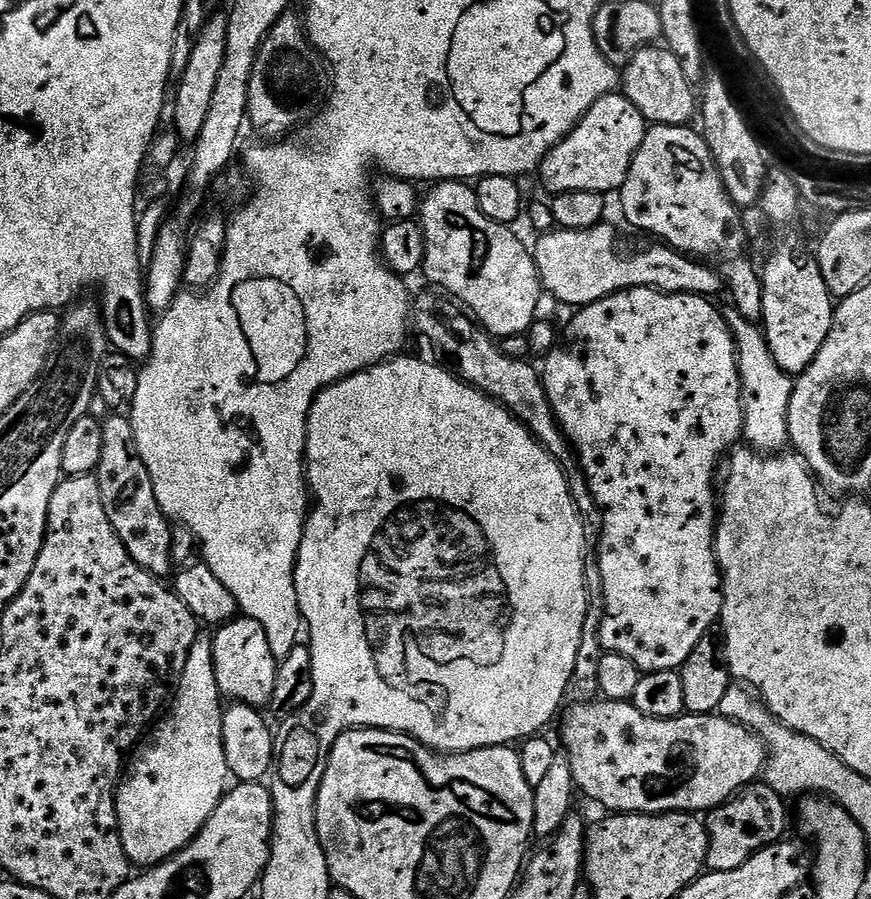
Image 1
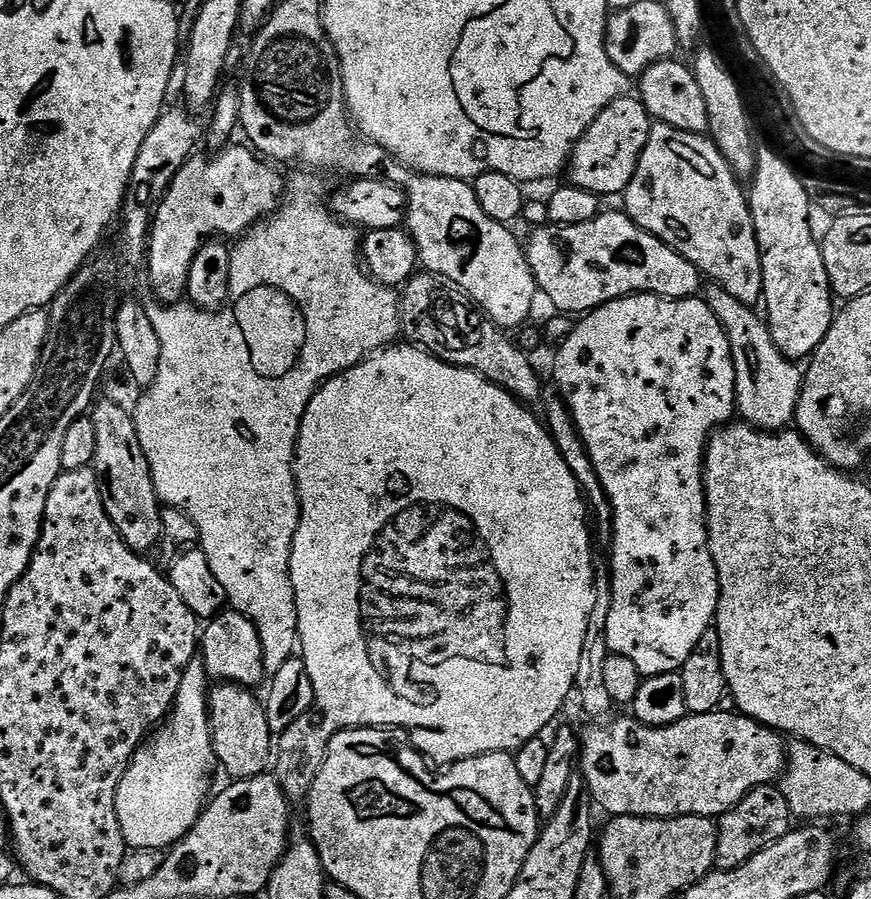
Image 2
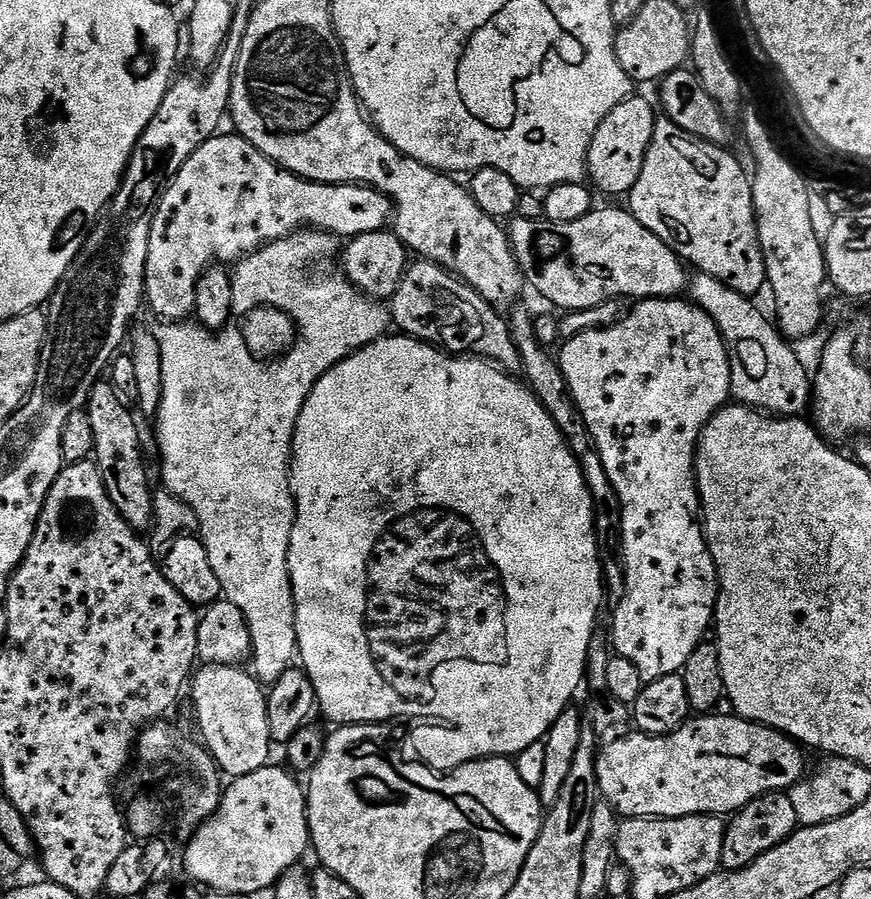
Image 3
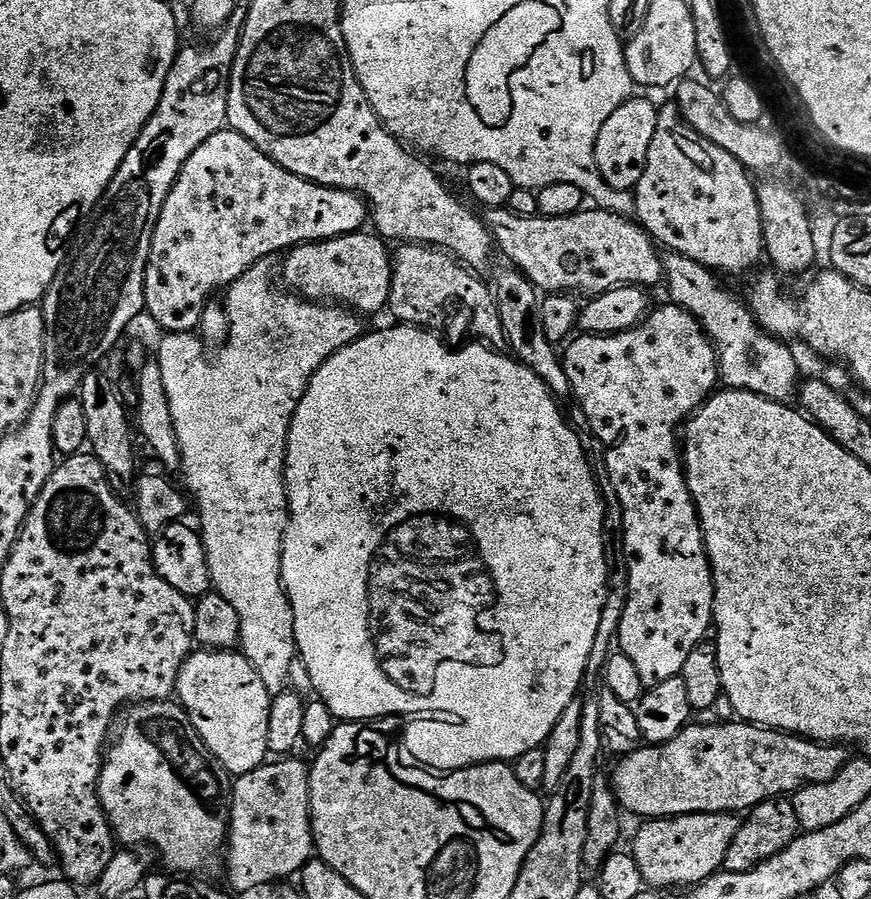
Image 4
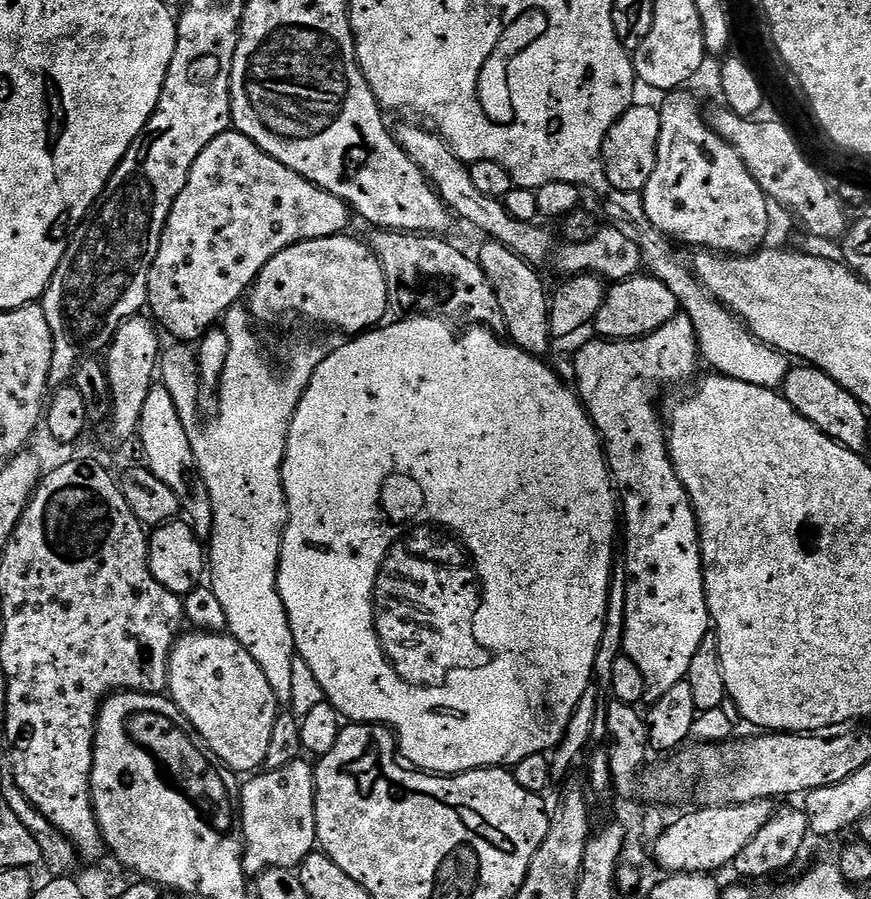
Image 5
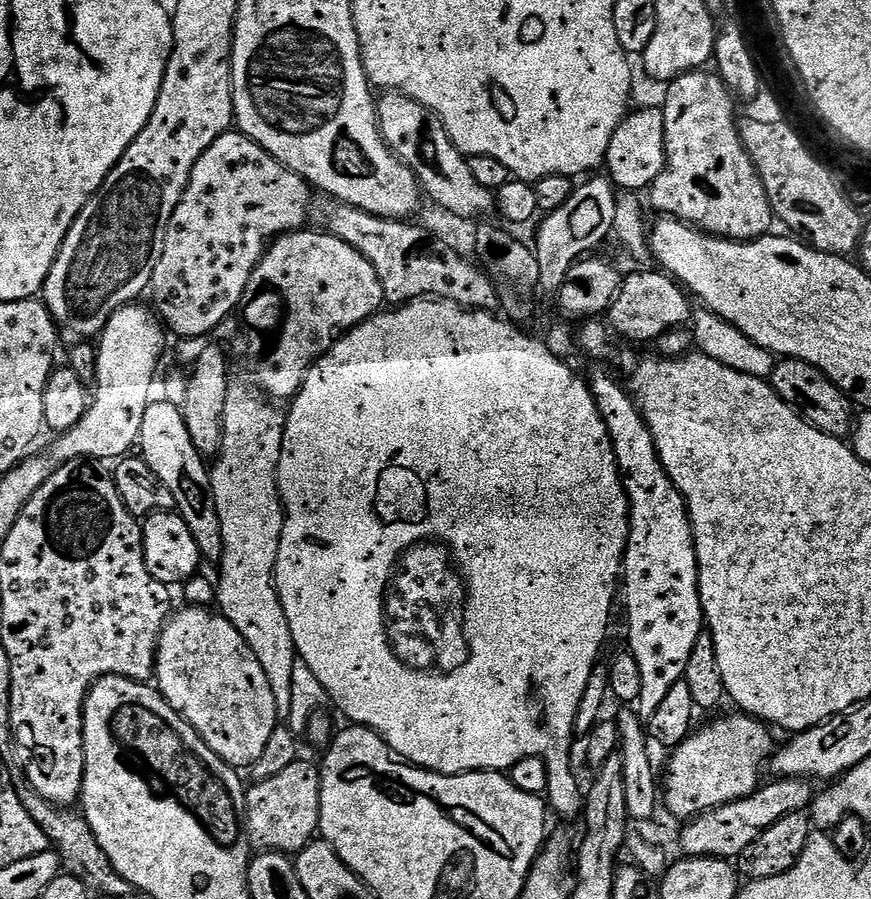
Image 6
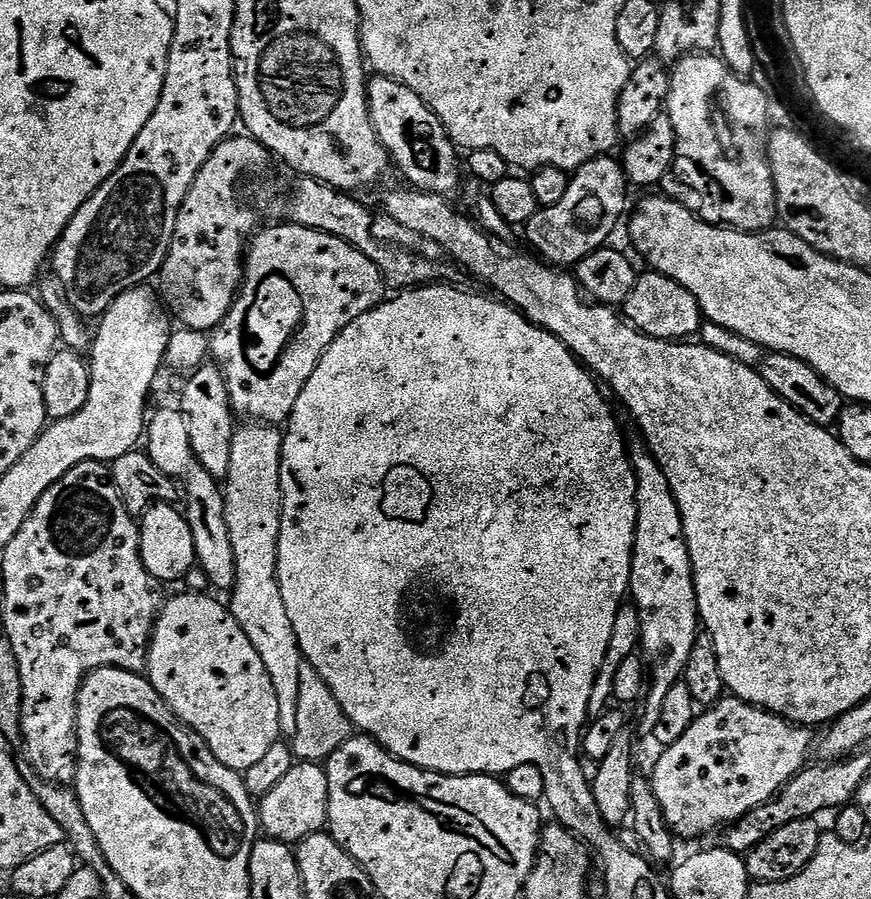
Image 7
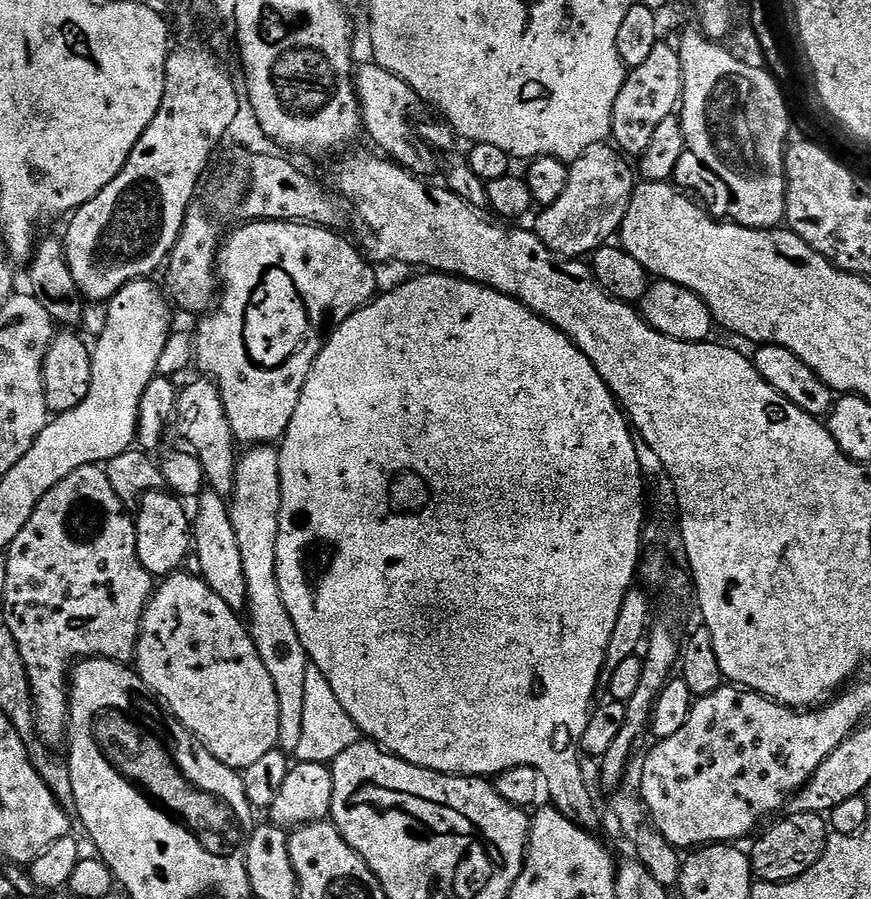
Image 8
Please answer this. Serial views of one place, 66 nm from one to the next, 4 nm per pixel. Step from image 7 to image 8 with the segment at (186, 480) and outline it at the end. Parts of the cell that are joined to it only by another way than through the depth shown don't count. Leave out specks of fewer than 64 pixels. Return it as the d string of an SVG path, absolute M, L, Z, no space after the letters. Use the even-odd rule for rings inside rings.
M204 490L198 497L200 509L194 512L194 553L202 566L200 579L206 581L210 590L233 608L238 614L248 606L246 570L242 570L242 549L238 546L238 534L234 534L234 522L230 504L217 492Z

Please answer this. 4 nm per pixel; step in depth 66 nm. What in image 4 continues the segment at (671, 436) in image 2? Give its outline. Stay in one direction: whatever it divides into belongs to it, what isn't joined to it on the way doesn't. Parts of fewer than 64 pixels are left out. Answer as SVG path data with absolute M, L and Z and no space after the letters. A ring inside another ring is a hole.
M671 302L665 303L665 308L653 307L638 326L626 330L622 334L613 336L589 336L580 334L565 347L562 352L562 361L569 384L572 387L572 396L578 407L585 412L588 419L587 427L592 430L591 435L604 445L606 473L610 482L614 484L620 499L622 513L622 552L626 560L626 599L622 604L620 614L620 631L618 635L618 648L634 662L638 670L638 678L642 678L645 689L658 686L670 678L681 675L686 666L686 658L705 639L704 636L713 627L712 603L716 597L716 586L712 583L712 564L708 560L708 551L704 548L704 532L700 528L700 514L696 511L696 504L688 489L688 480L684 477L684 461L682 459L682 444L678 439L678 429L703 405L709 396L717 391L720 380L720 366L716 355L716 345L704 333L704 327L698 323L685 308Z

